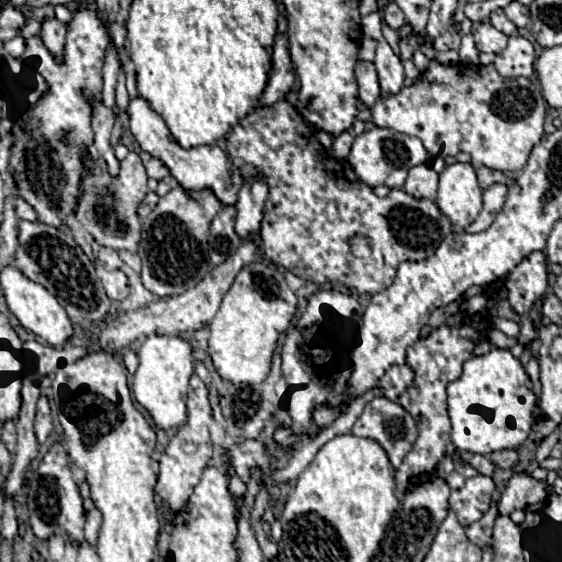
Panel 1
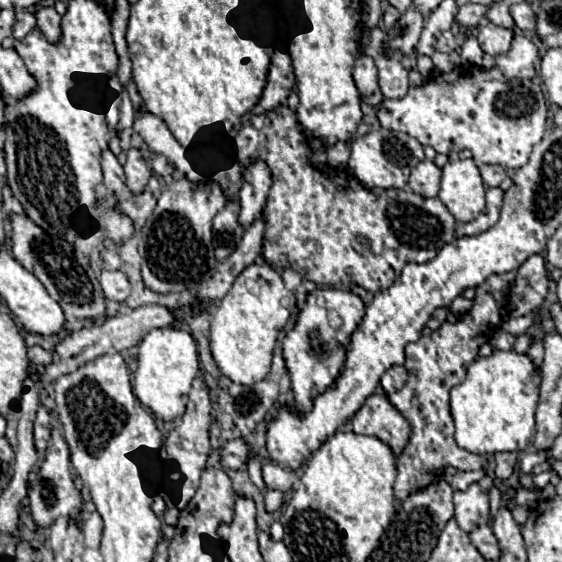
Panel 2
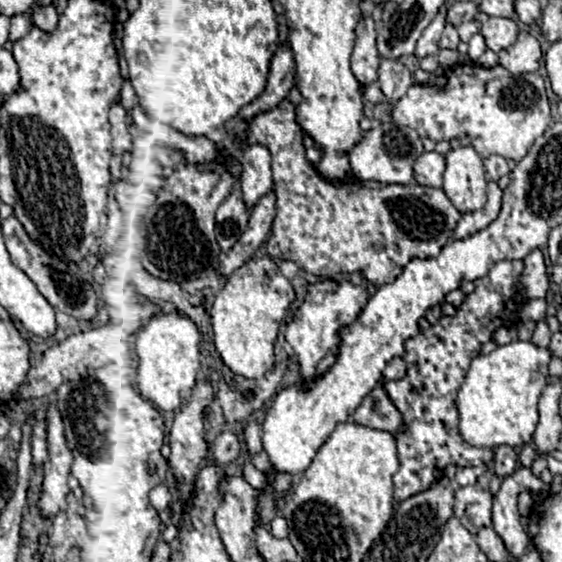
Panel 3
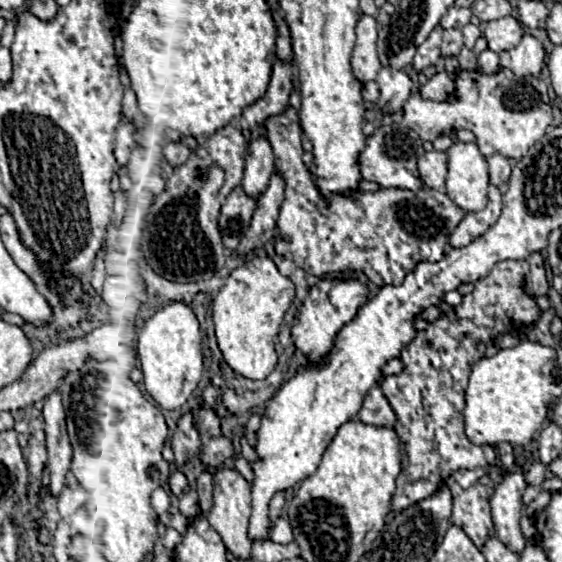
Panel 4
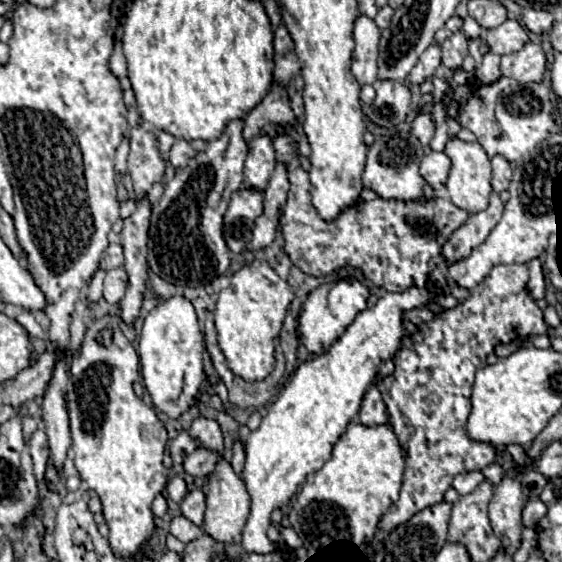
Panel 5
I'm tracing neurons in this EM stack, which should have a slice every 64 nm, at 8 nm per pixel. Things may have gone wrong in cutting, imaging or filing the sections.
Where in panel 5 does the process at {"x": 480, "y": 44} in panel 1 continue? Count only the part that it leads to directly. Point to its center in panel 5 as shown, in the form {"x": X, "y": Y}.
{"x": 509, "y": 38}

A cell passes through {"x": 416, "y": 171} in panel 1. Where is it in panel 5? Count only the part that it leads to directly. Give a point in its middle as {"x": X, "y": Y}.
{"x": 435, "y": 167}

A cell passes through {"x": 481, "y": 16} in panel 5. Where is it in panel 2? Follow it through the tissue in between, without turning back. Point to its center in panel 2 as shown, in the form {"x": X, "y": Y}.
{"x": 499, "y": 14}

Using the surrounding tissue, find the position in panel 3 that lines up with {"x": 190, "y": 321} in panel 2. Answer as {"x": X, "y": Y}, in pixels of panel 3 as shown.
{"x": 190, "y": 314}

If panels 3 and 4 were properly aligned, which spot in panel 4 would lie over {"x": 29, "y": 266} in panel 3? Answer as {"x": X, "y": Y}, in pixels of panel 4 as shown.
{"x": 28, "y": 264}

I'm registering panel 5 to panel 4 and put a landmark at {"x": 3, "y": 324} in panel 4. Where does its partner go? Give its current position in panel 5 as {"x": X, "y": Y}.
{"x": 4, "y": 319}

